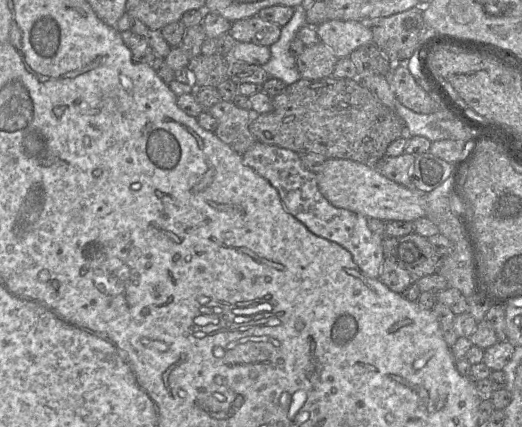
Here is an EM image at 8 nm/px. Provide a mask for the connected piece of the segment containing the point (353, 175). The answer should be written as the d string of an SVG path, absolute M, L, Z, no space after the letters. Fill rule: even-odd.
M327 159L316 177L321 194L330 204L366 218L376 218L384 222L413 222L426 216L423 194L413 187L403 186L384 177L375 170L374 165L347 159Z

